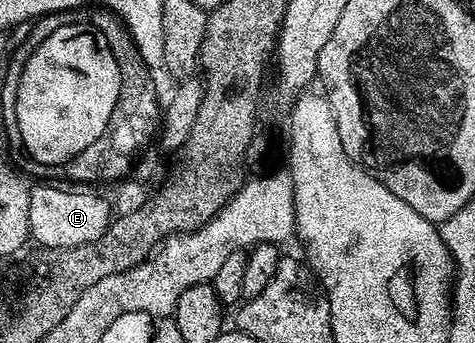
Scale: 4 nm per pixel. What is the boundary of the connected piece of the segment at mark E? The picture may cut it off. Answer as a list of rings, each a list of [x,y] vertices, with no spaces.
[[[48,183],[52,185],[35,185],[29,188],[30,195],[30,223],[28,231],[33,242],[44,245],[45,250],[49,249],[73,249],[74,247],[82,247],[82,243],[94,243],[94,239],[98,239],[103,235],[110,222],[113,220],[114,213],[110,208],[109,202],[103,201],[96,193],[83,193],[83,188],[68,187],[72,189],[59,189],[56,183]]]

